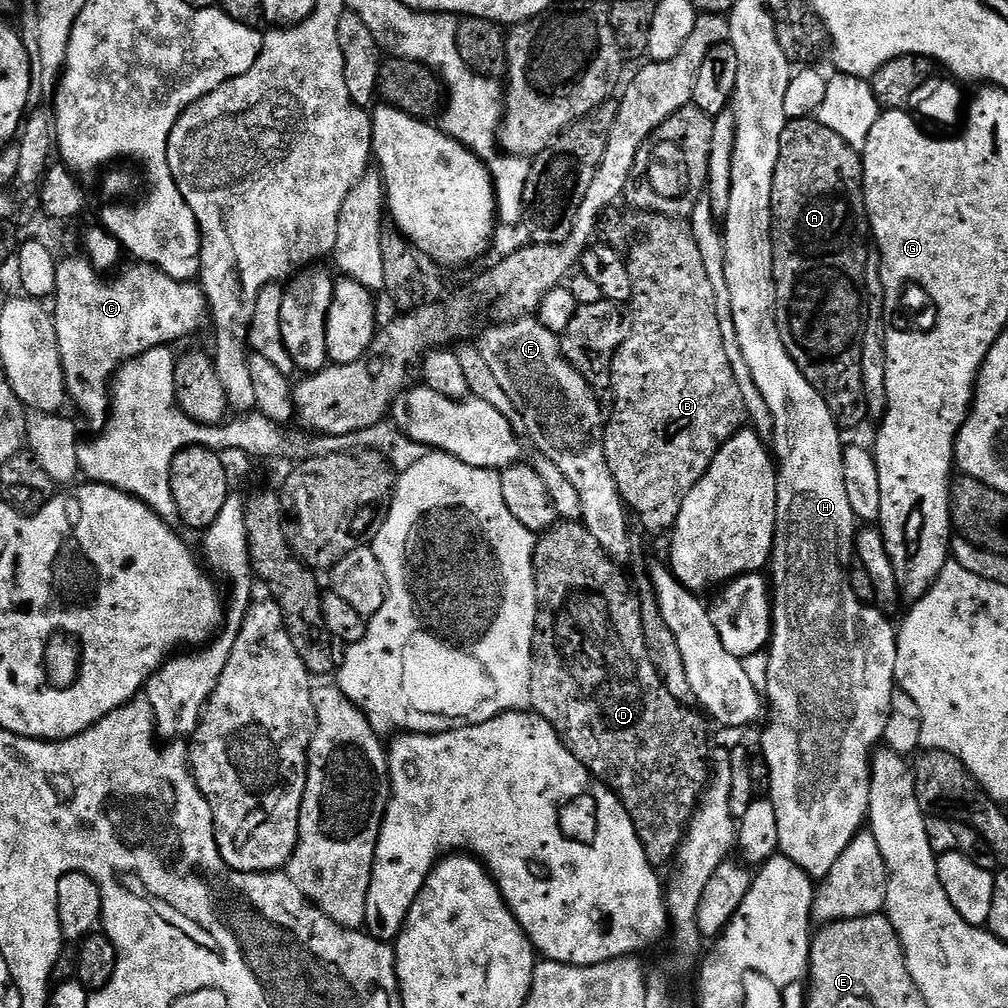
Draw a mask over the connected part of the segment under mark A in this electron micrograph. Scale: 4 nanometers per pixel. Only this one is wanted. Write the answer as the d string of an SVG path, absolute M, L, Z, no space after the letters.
M809 118L806 120L789 120L782 130L780 149L778 150L778 166L774 170L772 183L772 273L776 283L776 325L780 331L782 342L790 354L792 361L802 370L802 374L822 394L830 414L836 419L841 429L856 428L864 419L869 419L868 403L862 382L862 350L860 341L864 331L866 319L866 301L864 298L864 271L870 262L868 244L866 239L866 213L864 210L864 161L861 153L852 148L834 130L822 126L819 120Z

